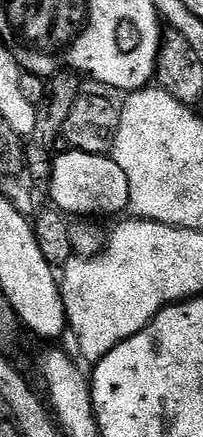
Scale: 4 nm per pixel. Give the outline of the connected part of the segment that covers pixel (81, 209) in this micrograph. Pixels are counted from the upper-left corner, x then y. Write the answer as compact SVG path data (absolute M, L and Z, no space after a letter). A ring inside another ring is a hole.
M75 150L57 155L52 161L52 187L50 200L59 211L76 218L100 218L112 216L128 208L130 186L122 166L111 155L95 156ZM73 212L73 213L72 213Z

